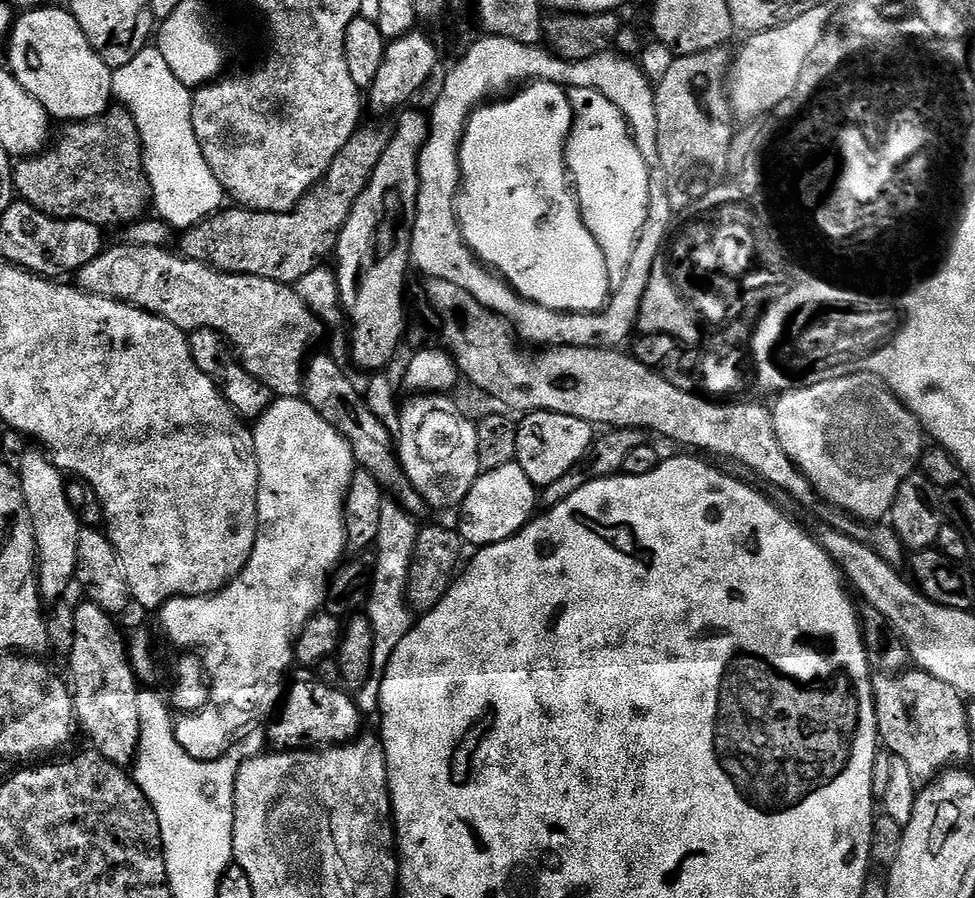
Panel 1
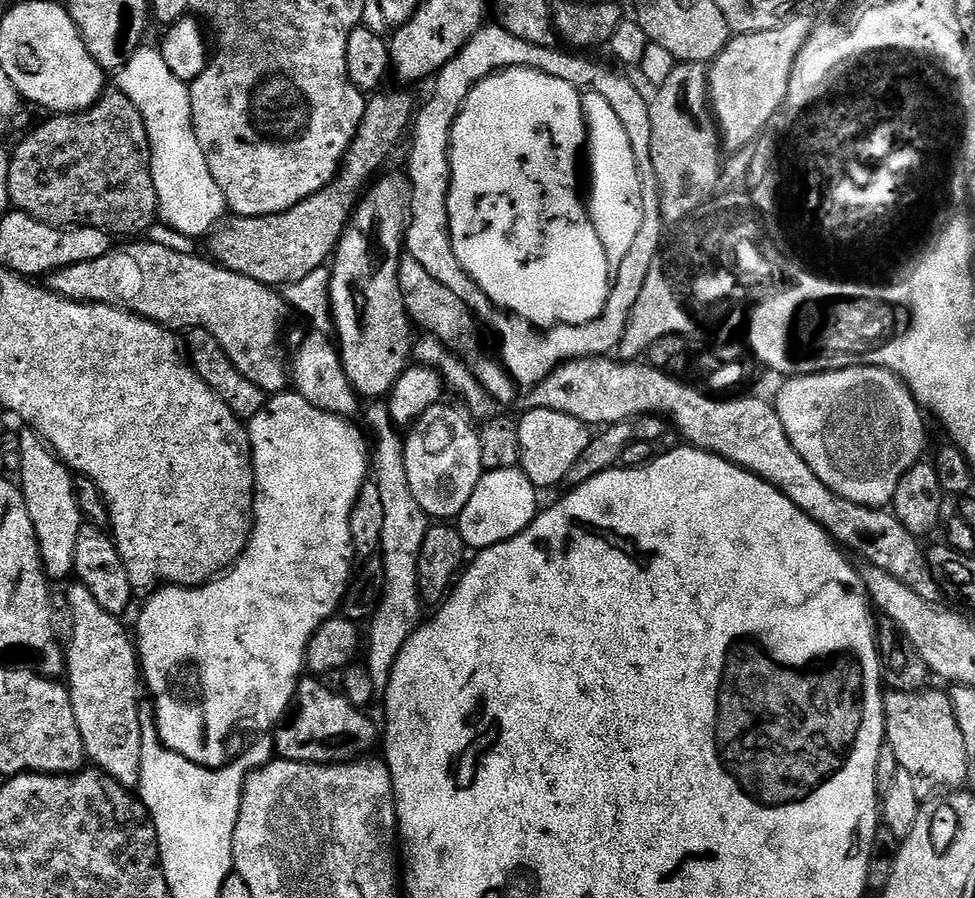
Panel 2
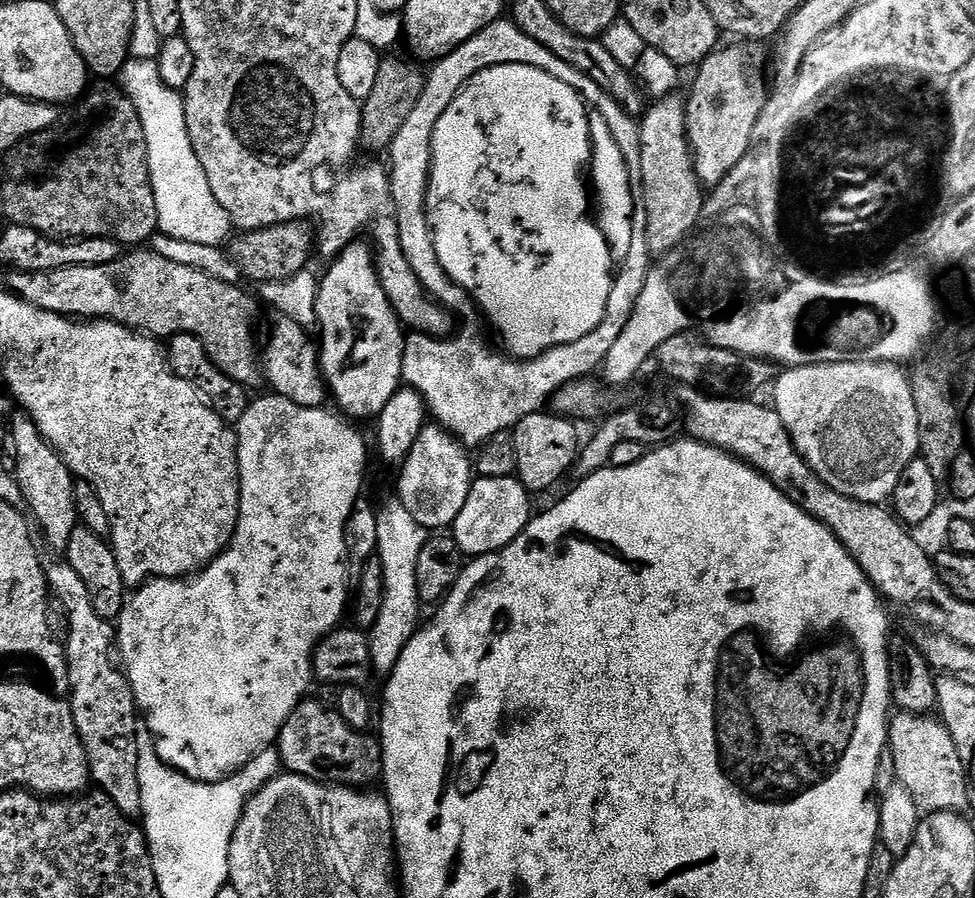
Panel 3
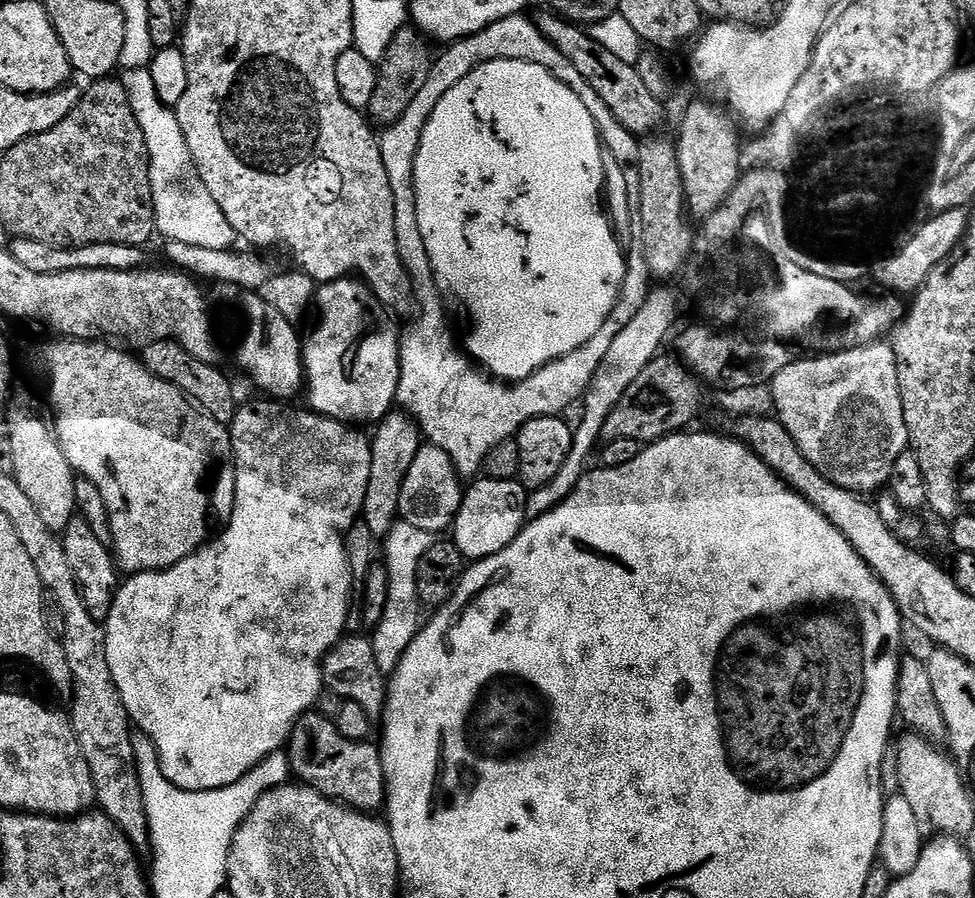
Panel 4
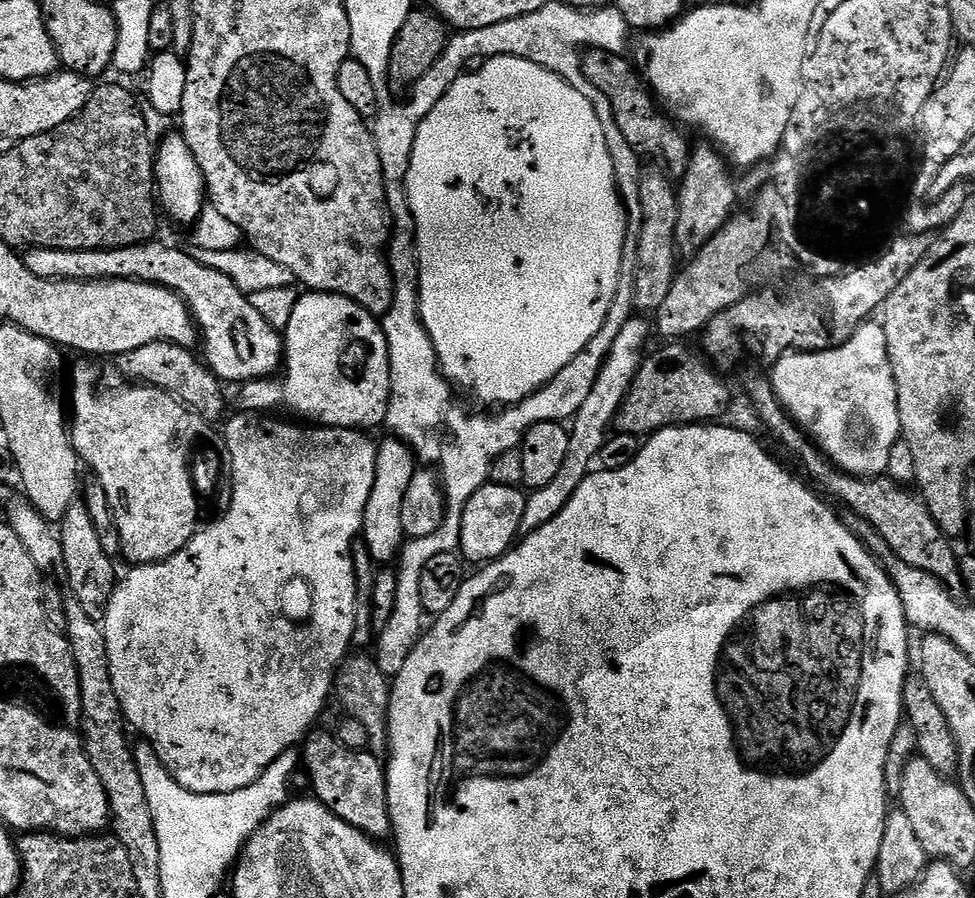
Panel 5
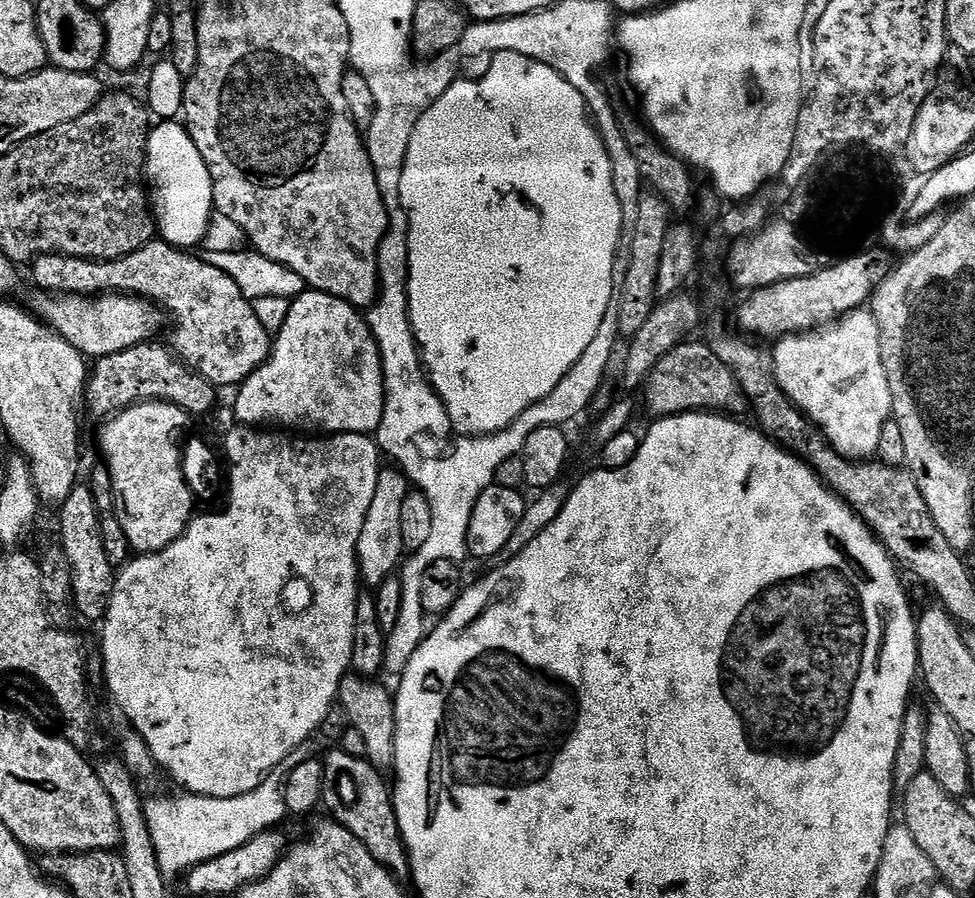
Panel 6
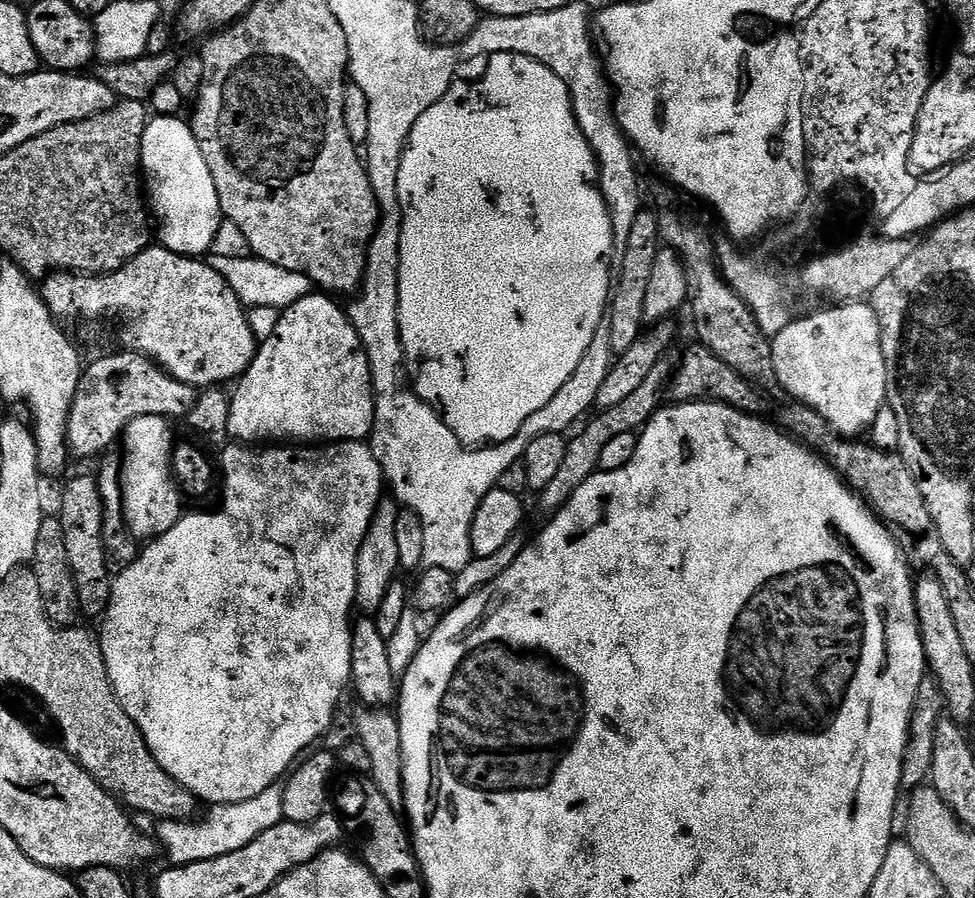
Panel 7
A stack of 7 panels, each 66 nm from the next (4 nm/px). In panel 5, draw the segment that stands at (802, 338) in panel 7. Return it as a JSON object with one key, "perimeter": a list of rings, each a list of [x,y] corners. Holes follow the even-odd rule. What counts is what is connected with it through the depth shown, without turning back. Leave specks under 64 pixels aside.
{"perimeter":[[[865,322],[848,337],[842,344],[835,345],[831,348],[817,350],[815,352],[789,352],[787,356],[780,359],[779,362],[771,369],[770,379],[772,389],[776,391],[776,397],[782,402],[782,406],[786,411],[796,419],[797,424],[811,436],[820,449],[823,450],[832,463],[840,468],[846,474],[851,476],[863,476],[871,478],[874,476],[883,476],[887,473],[890,466],[890,454],[894,450],[896,444],[901,443],[902,429],[900,427],[900,415],[898,414],[898,390],[894,382],[894,374],[890,366],[890,358],[888,357],[888,343],[886,342],[886,334],[884,327],[878,322]]]}

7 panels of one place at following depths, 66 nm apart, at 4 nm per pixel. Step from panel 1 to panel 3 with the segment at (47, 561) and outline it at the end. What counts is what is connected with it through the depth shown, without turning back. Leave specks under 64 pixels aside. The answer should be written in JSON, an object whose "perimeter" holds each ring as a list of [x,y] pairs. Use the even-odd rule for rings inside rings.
{"perimeter":[[[13,415],[10,420],[10,433],[18,442],[17,470],[15,477],[20,483],[20,489],[24,495],[24,504],[32,507],[32,512],[36,515],[36,520],[40,523],[40,528],[44,531],[44,536],[60,550],[67,549],[70,542],[70,534],[78,527],[76,518],[76,507],[74,506],[74,494],[72,485],[74,477],[68,471],[57,452],[55,452],[40,435],[38,426],[27,415]]]}

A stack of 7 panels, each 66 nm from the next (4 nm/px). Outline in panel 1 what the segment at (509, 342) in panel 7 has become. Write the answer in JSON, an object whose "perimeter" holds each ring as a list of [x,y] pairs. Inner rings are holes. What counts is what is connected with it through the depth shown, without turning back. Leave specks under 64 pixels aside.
{"perimeter":[[[545,80],[529,83],[507,98],[477,107],[468,117],[460,143],[456,221],[464,245],[472,256],[502,278],[519,299],[529,300],[551,312],[591,314],[602,311],[609,302],[610,293],[606,258],[583,224],[565,165],[572,119],[567,91],[561,85]]]}

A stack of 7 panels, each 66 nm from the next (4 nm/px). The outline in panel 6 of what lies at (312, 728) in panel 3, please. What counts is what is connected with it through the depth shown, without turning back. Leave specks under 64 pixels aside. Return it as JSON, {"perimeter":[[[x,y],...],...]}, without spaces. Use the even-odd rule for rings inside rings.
{"perimeter":[[[334,750],[328,757],[323,757],[322,771],[322,804],[328,807],[328,812],[335,823],[342,825],[370,854],[374,854],[374,862],[378,862],[385,870],[391,872],[397,880],[404,882],[409,879],[410,865],[408,863],[408,847],[404,844],[404,839],[398,826],[396,808],[392,805],[392,792],[390,784],[384,781],[385,777],[379,772],[370,761],[352,757],[350,754],[341,750]]]}

